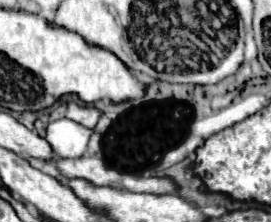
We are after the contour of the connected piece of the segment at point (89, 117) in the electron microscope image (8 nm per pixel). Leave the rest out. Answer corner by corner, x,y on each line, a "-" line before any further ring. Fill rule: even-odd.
72,103
68,107
68,117
78,121
78,123
84,123
86,127
94,127
98,115
100,115
100,111
94,109
94,107
78,107
76,103

